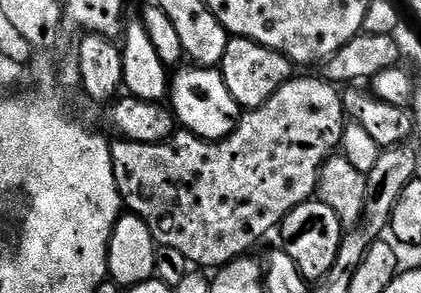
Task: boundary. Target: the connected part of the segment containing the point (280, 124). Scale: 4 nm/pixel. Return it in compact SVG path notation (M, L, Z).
M297 75L295 78L291 80L287 80L282 87L275 92L275 94L270 97L266 102L262 102L262 106L258 106L257 108L245 111L243 115L240 117L240 121L238 122L238 126L230 135L227 136L224 140L199 140L195 134L192 132L181 131L179 133L178 138L173 138L168 140L165 144L139 144L138 142L134 142L133 140L125 140L123 138L116 138L111 141L110 147L112 150L112 169L114 170L114 182L118 186L118 190L120 191L120 199L122 201L123 207L127 209L129 213L133 216L137 216L138 218L142 218L142 222L146 222L146 226L150 226L150 234L156 240L157 245L159 247L165 248L166 246L170 246L173 250L179 250L181 254L186 254L186 258L190 258L190 262L197 269L200 270L209 270L208 268L212 268L211 270L219 270L224 267L224 265L228 264L232 260L238 260L241 256L249 255L253 250L252 247L255 246L256 243L259 242L260 239L263 238L264 235L267 234L268 231L279 229L280 223L284 221L286 218L286 214L290 214L290 210L294 210L294 206L298 206L302 202L306 202L307 200L313 199L317 195L316 191L316 183L320 180L320 171L322 170L322 166L324 165L324 161L328 159L329 156L333 155L341 147L342 141L344 139L344 125L346 123L346 113L344 111L344 97L342 95L341 89L337 87L337 85L328 83L327 80L321 78L319 75L316 76L300 76Z

